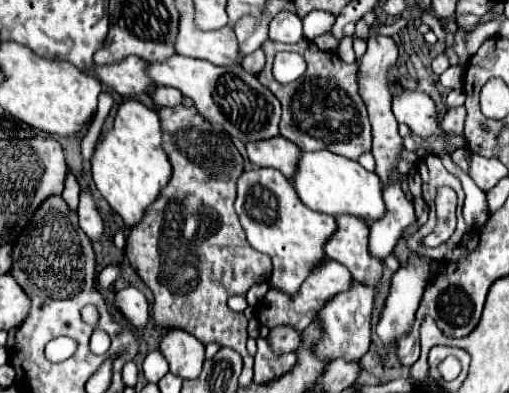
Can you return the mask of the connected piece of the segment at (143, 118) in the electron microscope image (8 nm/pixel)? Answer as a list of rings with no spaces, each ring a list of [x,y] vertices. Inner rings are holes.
[[[126,99],[114,119],[114,129],[108,131],[102,143],[96,143],[92,155],[92,177],[114,213],[124,219],[126,227],[138,225],[146,209],[160,195],[162,187],[170,181],[172,167],[162,147],[160,117],[136,99]]]

